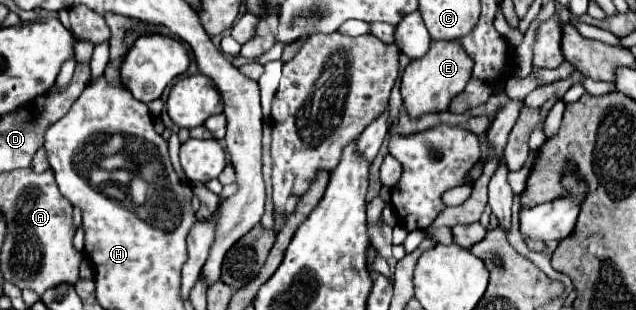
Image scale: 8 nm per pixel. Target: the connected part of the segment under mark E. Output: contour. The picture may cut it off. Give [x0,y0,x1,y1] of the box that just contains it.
[402,40,472,118]

